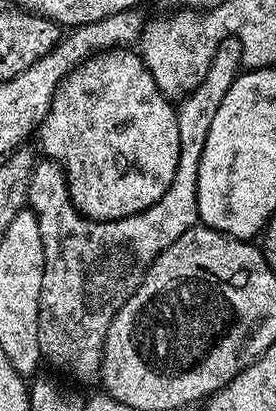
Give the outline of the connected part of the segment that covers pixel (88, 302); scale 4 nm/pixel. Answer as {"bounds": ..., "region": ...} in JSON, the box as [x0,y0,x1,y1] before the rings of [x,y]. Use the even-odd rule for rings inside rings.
{"bounds":[26,36,242,385],"region":[[[234,36],[224,38],[218,43],[212,62],[208,66],[208,74],[194,88],[193,92],[186,93],[181,97],[180,103],[177,105],[178,125],[180,126],[180,158],[178,159],[178,169],[176,170],[176,178],[172,178],[172,186],[162,197],[153,204],[152,207],[128,218],[120,218],[119,220],[89,220],[87,216],[76,210],[76,206],[70,201],[70,191],[66,185],[66,173],[62,167],[54,160],[45,158],[39,159],[31,170],[30,180],[27,182],[26,204],[39,222],[40,238],[43,242],[43,250],[46,257],[44,258],[44,278],[42,279],[42,293],[40,294],[40,318],[38,319],[38,337],[40,338],[40,350],[42,351],[43,361],[54,368],[59,368],[63,372],[63,377],[69,378],[75,385],[90,384],[99,379],[102,370],[102,347],[106,341],[108,334],[108,326],[112,322],[112,318],[120,310],[120,306],[124,306],[126,299],[135,292],[140,286],[142,277],[146,275],[146,269],[164,250],[168,250],[168,246],[172,246],[172,242],[176,242],[176,238],[180,238],[180,234],[184,234],[188,229],[195,227],[199,223],[198,207],[196,206],[196,182],[198,181],[198,171],[200,170],[200,154],[204,150],[204,142],[208,138],[208,126],[212,126],[212,114],[216,114],[216,110],[220,110],[220,102],[224,98],[224,94],[228,90],[228,86],[232,86],[235,76],[240,71],[242,63],[242,47],[240,42]]]}

